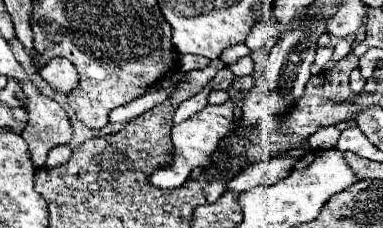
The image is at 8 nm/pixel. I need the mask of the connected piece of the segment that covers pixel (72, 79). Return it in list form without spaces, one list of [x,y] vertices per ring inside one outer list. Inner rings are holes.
[[[54,58],[38,74],[60,94],[70,94],[78,86],[78,70],[66,58]]]

